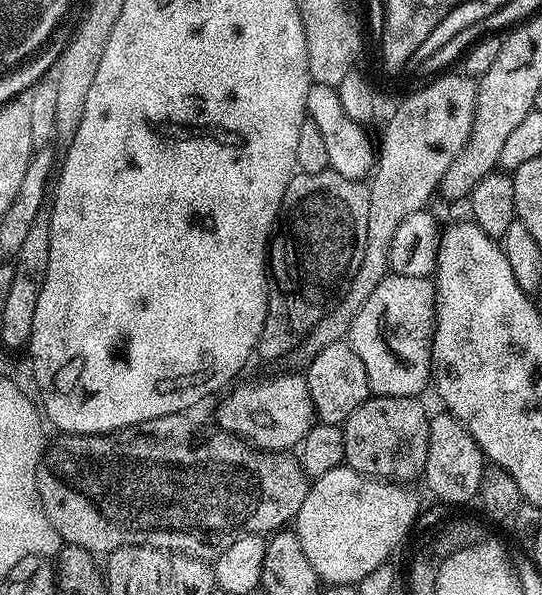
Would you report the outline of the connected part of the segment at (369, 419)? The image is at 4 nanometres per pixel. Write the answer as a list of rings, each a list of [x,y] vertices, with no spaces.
[[[380,394],[364,400],[350,414],[341,429],[345,436],[345,462],[358,474],[380,480],[406,483],[406,478],[419,478],[429,452],[431,418],[418,397]]]

